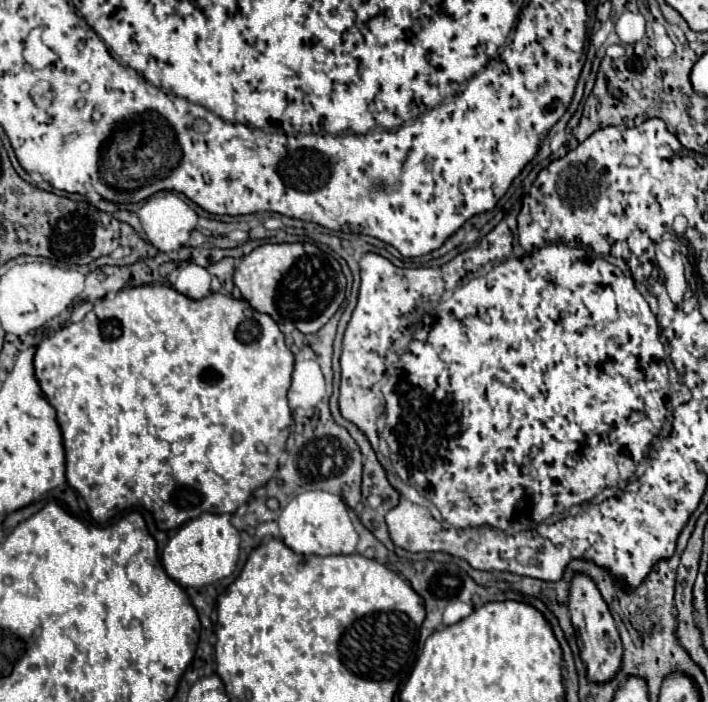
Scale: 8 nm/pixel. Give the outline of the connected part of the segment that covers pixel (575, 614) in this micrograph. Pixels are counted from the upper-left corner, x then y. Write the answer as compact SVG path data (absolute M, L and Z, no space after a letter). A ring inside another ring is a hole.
M576 576L572 580L572 594L570 594L570 618L576 630L576 640L578 640L578 648L580 648L580 658L586 666L586 676L588 680L592 680L594 684L608 684L612 682L620 668L622 668L622 642L616 630L616 624L612 620L612 614L608 612L606 602L602 600L596 584L588 578L588 576ZM604 636L610 636L614 642L614 652L608 652L606 640Z

